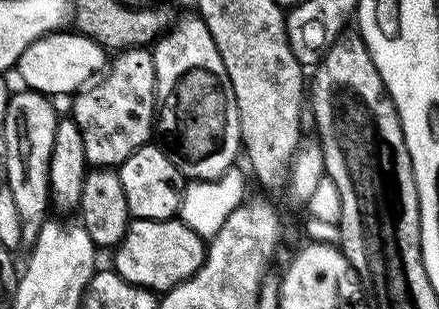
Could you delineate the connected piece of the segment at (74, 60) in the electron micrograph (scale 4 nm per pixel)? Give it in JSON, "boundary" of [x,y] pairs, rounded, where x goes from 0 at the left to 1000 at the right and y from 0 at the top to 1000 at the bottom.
{"boundary":[[[155,104],[103,110],[77,142],[68,142],[59,168],[50,168],[41,223],[66,294],[91,311],[125,311],[123,304],[164,311],[185,285],[198,282],[239,223],[241,165],[235,149],[223,146],[212,123],[200,123],[194,110],[146,107]]]}

